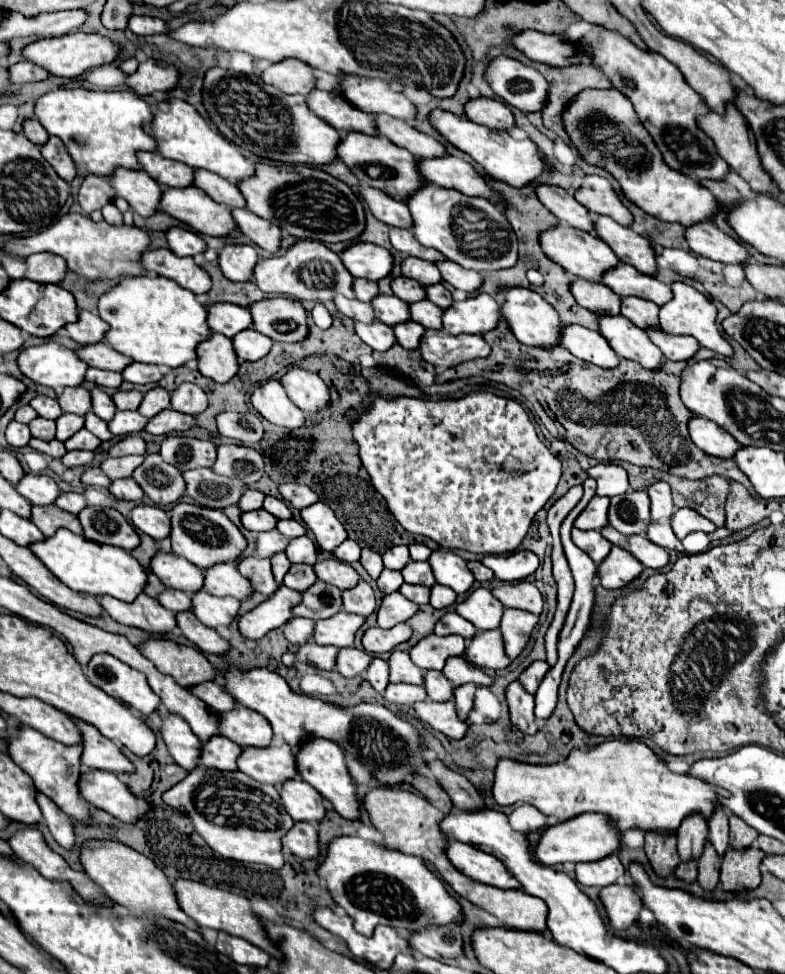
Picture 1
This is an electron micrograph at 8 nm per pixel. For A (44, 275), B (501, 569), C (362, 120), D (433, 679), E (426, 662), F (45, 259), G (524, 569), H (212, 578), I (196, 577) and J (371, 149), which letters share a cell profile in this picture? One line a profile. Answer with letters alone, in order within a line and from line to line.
A F
B G
C
D
E
H
I
J

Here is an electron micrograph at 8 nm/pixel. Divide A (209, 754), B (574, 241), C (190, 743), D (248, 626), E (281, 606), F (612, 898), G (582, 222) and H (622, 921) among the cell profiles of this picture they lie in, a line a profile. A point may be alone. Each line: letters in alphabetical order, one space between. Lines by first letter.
A
B
C
D E
F H
G

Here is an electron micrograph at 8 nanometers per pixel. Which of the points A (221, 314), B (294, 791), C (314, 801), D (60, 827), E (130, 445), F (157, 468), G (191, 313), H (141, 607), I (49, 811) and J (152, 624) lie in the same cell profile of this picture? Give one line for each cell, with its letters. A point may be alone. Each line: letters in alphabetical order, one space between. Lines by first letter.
A
B C
D I
E
F
G
H J

